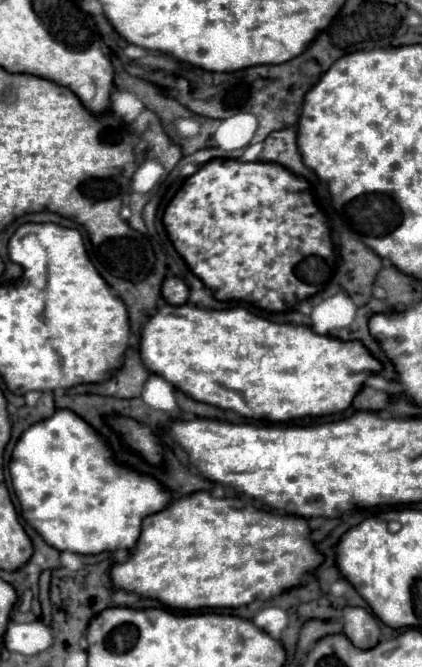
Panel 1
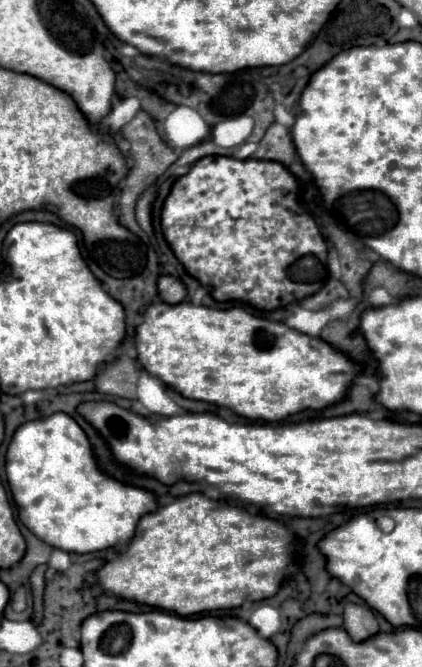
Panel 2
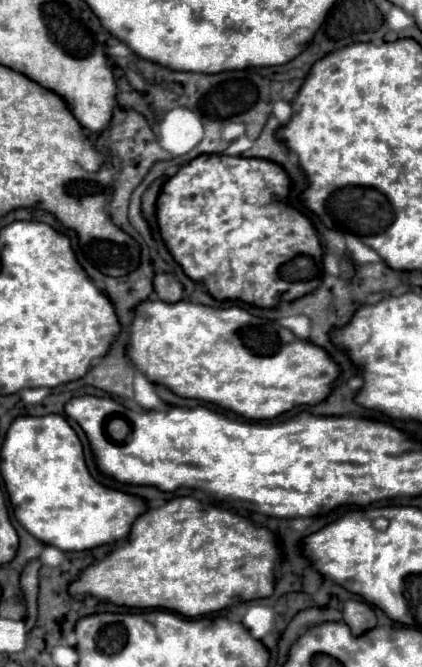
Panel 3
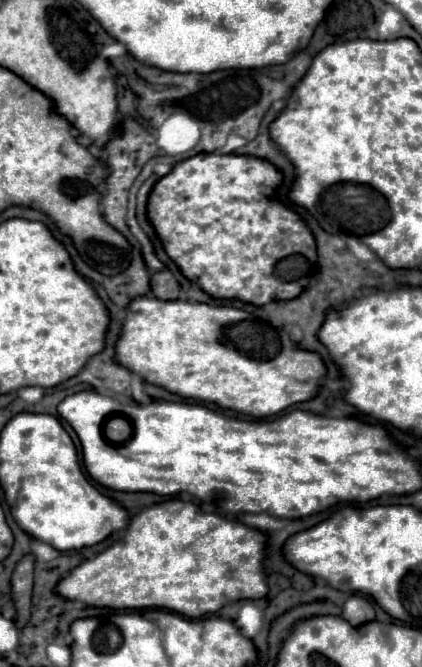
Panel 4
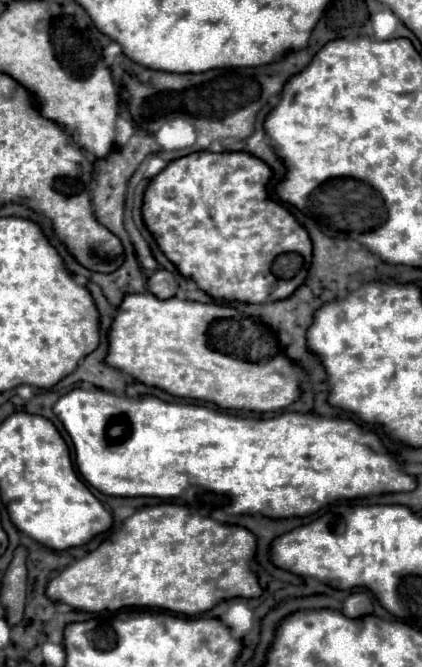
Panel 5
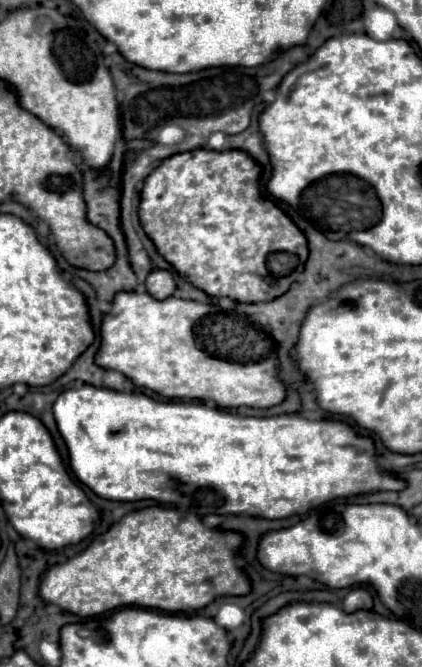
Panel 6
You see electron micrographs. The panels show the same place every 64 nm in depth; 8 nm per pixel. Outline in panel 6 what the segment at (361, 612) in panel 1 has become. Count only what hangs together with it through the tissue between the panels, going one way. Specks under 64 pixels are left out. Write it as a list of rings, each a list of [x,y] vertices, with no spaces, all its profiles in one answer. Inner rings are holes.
[[[354,588],[344,598],[344,610],[346,612],[356,612],[360,608],[364,608],[364,610],[372,608],[372,594],[368,588]]]

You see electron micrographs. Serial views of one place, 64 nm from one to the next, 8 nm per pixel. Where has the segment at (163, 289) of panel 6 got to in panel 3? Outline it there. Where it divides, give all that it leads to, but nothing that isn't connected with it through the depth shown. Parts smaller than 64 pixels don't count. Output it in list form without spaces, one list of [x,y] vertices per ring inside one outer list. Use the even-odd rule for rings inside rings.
[[[164,272],[164,274],[154,276],[154,292],[164,302],[178,302],[182,298],[184,290],[174,274]]]

